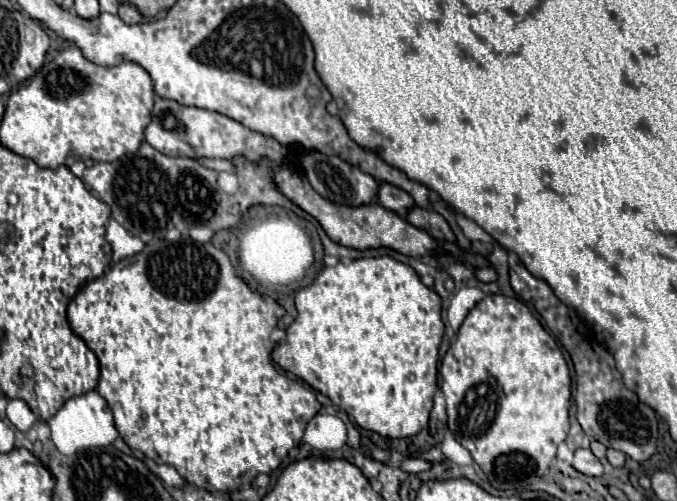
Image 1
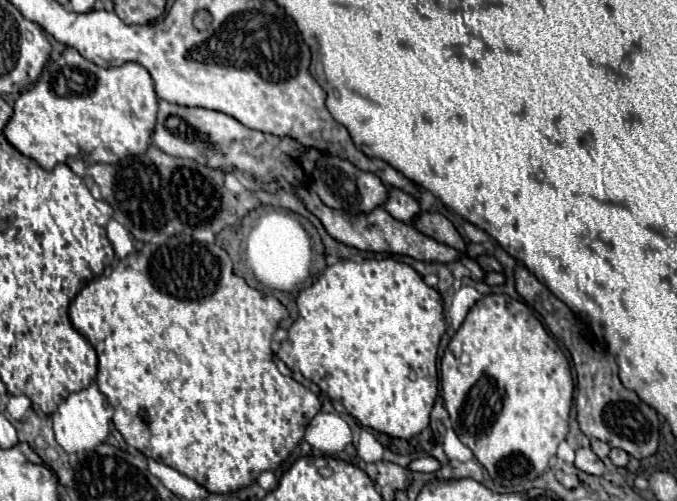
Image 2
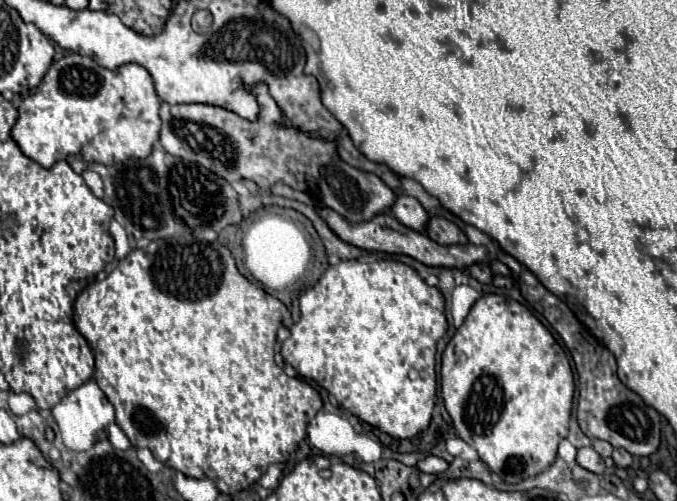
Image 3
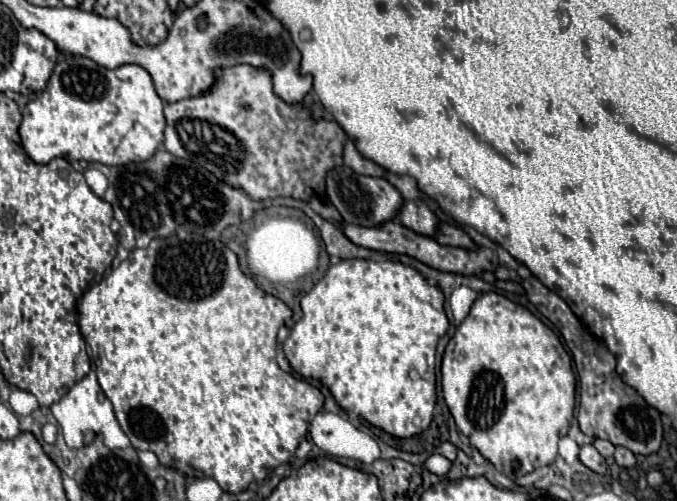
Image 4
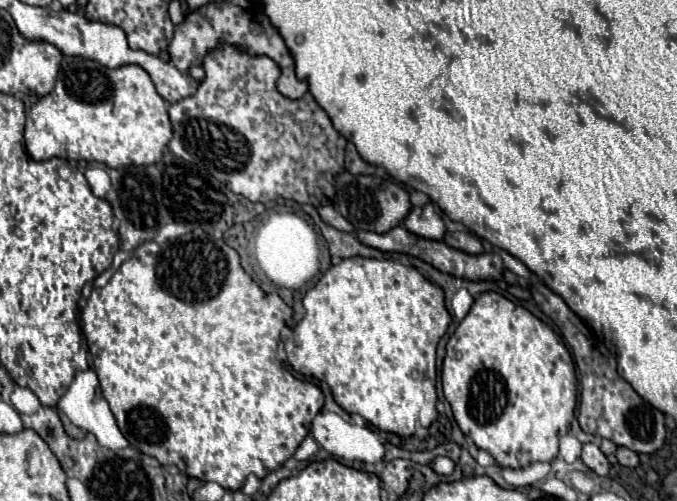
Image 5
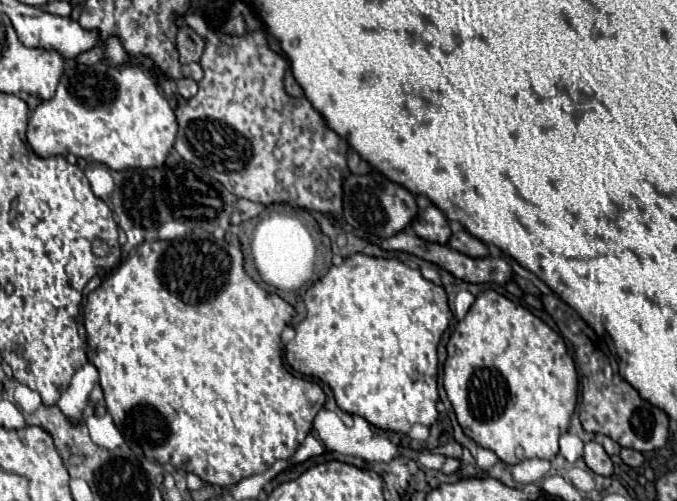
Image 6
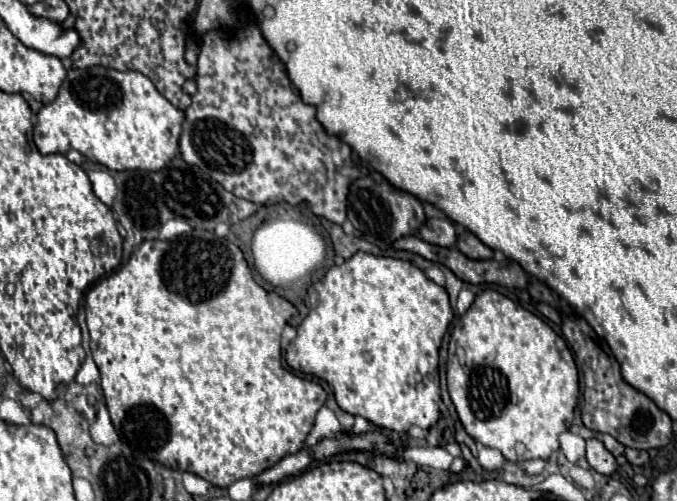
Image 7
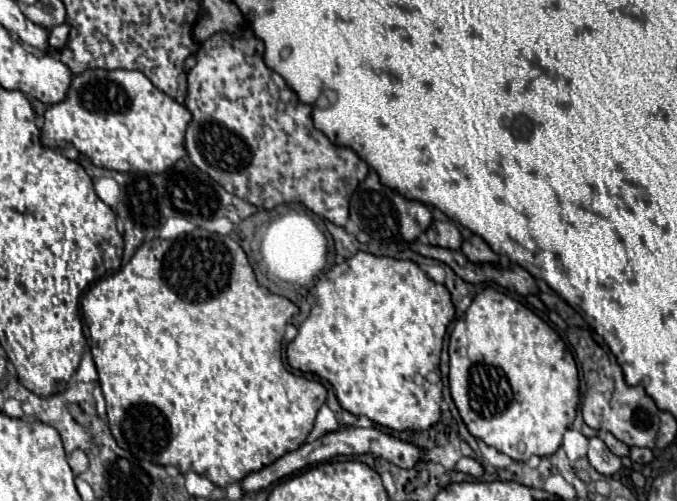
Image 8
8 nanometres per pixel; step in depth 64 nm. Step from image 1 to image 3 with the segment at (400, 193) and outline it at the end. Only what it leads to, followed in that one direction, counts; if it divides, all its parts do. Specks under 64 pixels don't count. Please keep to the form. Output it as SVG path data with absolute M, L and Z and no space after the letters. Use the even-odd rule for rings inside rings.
M398 194L390 212L400 220L404 222L408 228L412 230L418 230L418 232L424 232L426 228L426 222L428 222L428 214L424 212L422 204L412 198L412 196L406 196L406 194Z

